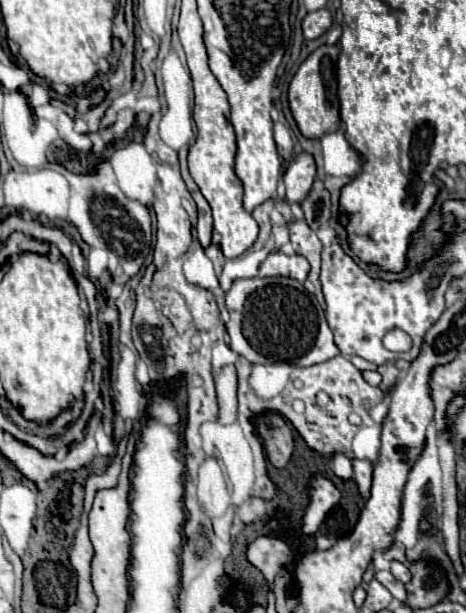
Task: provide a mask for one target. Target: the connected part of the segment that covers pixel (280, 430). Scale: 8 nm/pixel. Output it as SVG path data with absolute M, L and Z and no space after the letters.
M266 414L258 418L258 436L264 440L268 460L290 460L294 452L292 432L286 426L284 418L278 414Z

